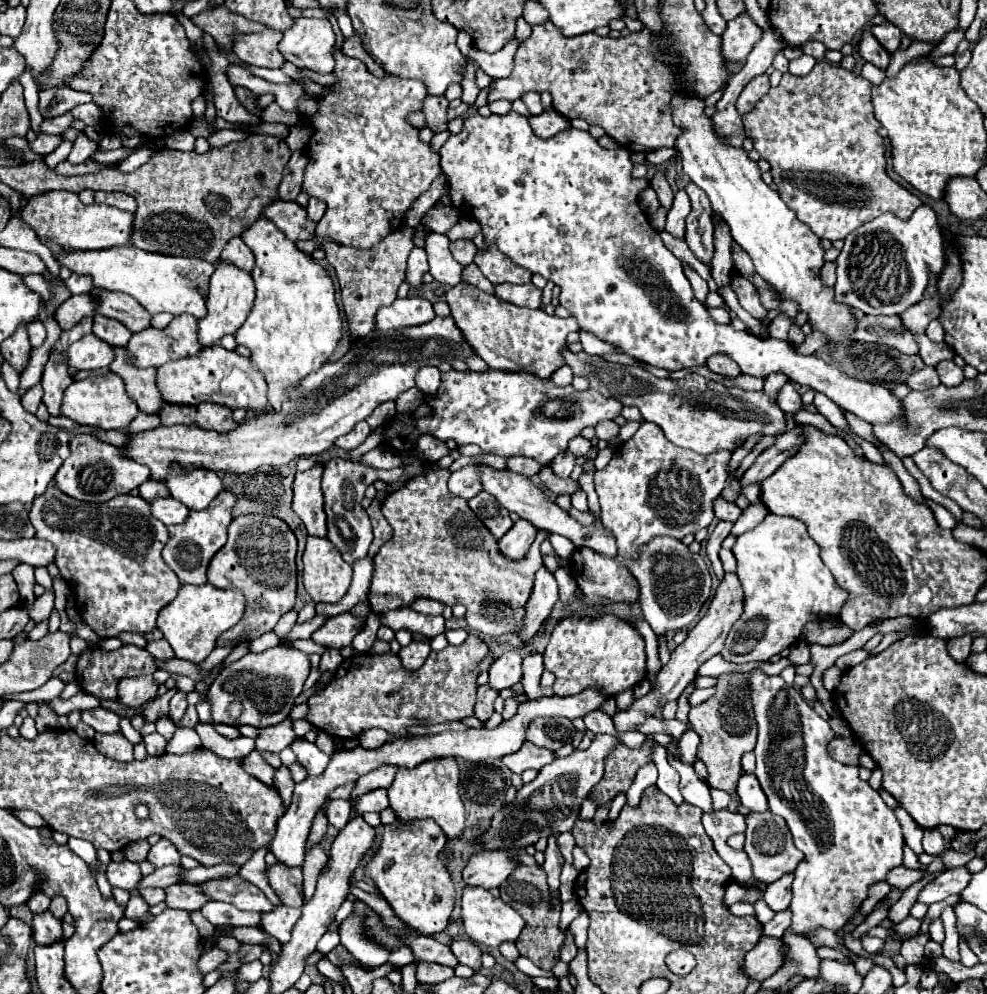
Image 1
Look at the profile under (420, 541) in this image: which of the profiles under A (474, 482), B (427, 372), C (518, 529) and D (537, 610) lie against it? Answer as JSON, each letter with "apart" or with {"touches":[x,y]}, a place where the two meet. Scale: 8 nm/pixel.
{"A":{"touches":[453,493]},"B":"apart","C":{"touches":[513,558]},"D":{"touches":[529,598]}}

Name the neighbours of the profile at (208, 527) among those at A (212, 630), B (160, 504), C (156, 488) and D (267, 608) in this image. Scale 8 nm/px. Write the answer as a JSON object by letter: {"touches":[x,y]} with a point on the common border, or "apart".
{"A":{"touches":[193,584]},"B":{"touches":[180,523]},"C":"apart","D":{"touches":[218,549]}}

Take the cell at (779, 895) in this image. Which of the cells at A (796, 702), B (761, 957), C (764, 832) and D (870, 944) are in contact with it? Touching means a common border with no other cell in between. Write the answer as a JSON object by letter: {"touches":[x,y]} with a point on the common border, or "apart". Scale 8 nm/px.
{"A":{"touches":[791,891]},"B":"apart","C":{"touches":[778,879]},"D":"apart"}

